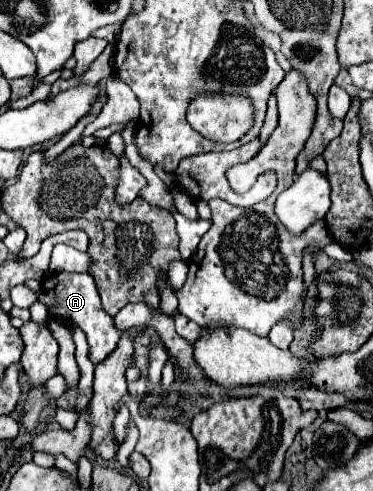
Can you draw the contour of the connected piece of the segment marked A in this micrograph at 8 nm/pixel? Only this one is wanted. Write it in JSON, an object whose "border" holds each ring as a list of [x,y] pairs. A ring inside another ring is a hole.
{"border":[[[87,273],[63,275],[63,285],[57,285],[55,283],[55,277],[51,275],[51,279],[43,281],[43,287],[37,293],[37,297],[39,297],[41,303],[45,303],[45,307],[49,309],[49,313],[53,317],[61,319],[63,323],[69,323],[69,325],[79,327],[87,335],[89,359],[95,365],[99,365],[101,361],[105,361],[115,351],[121,333],[113,327],[113,317],[103,311],[101,299],[99,299],[99,293],[97,293],[97,287],[93,283],[93,277],[89,277]]]}

